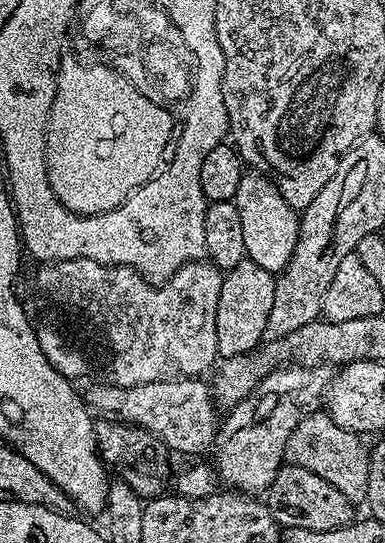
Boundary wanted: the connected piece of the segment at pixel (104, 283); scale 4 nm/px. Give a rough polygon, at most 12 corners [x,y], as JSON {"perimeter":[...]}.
{"perimeter":[[91,258],[40,265],[101,331],[120,388],[218,363],[222,271],[164,282]]}

